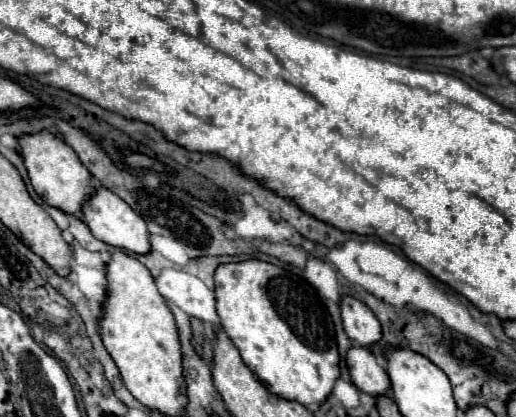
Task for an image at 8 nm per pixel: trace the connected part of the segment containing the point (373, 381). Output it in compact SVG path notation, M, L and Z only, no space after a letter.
M360 346L350 348L346 354L346 364L350 370L352 382L358 386L360 392L366 392L374 398L388 394L390 376L376 362L374 354L368 348L360 348Z

